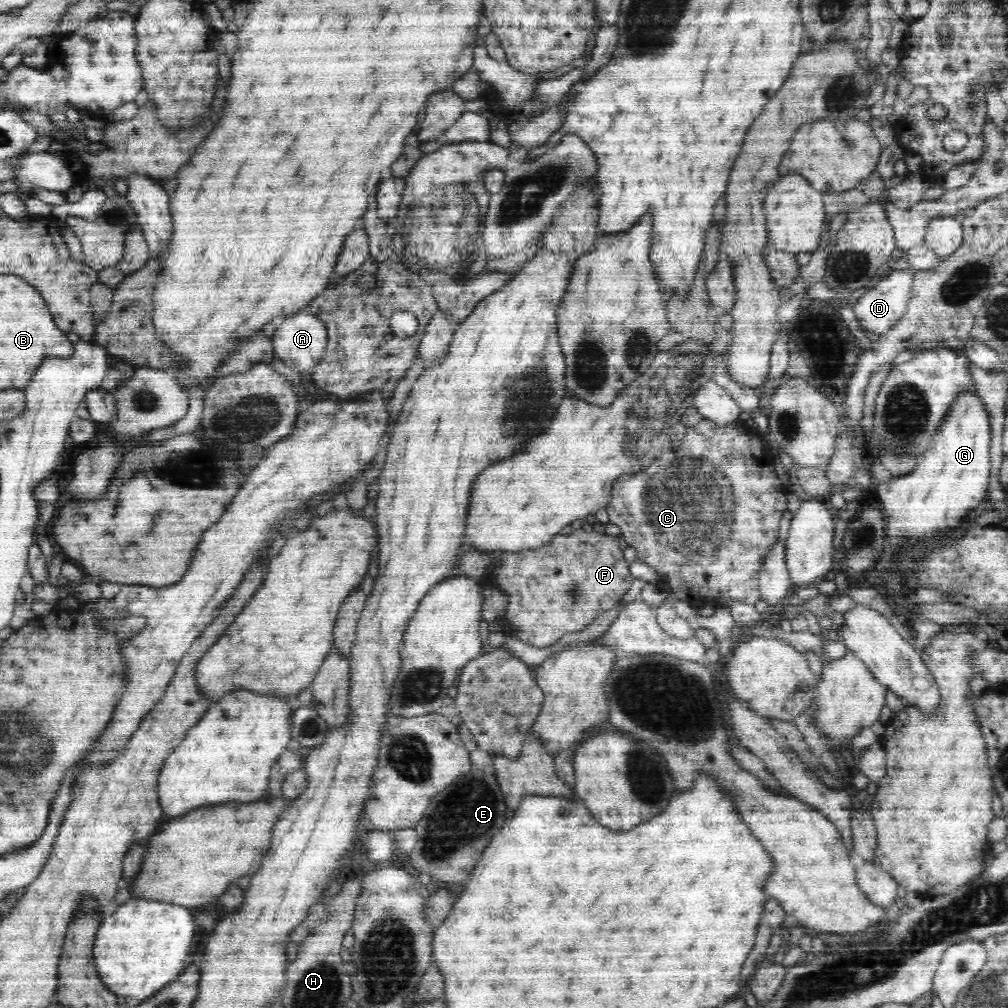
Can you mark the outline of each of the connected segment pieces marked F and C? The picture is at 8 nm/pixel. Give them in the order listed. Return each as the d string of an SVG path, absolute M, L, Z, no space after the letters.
M580 529L570 535L554 536L550 543L540 548L504 552L497 567L496 578L488 584L496 588L500 586L510 596L504 618L506 635L538 648L546 648L558 642L564 634L584 630L598 616L616 608L630 590L633 581L629 566L623 558L623 550L620 550L616 536L586 533Z
M710 419L701 420L686 431L687 434L679 444L671 450L664 451L650 463L650 466L638 474L623 474L614 481L610 502L605 506L606 512L609 514L609 522L621 528L621 534L624 536L628 547L636 549L637 562L652 566L656 572L660 572L666 578L666 582L657 582L656 586L664 588L664 591L676 592L676 596L680 596L678 600L684 600L691 609L704 612L704 604L716 604L714 596L732 598L734 602L754 605L762 600L759 589L762 565L765 564L766 558L770 556L770 550L779 540L780 520L782 520L782 514L786 512L786 492L782 488L782 482L774 474L774 466L770 462L771 456L768 456L768 452L764 450L764 444L762 444L764 439L761 434L748 434L744 428L740 428L735 422L728 424L728 426L720 426Z

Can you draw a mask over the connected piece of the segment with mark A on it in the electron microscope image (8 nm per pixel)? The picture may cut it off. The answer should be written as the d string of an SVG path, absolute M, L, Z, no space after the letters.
M296 314L286 318L272 336L275 356L307 377L322 360L327 344L326 324L313 314Z

